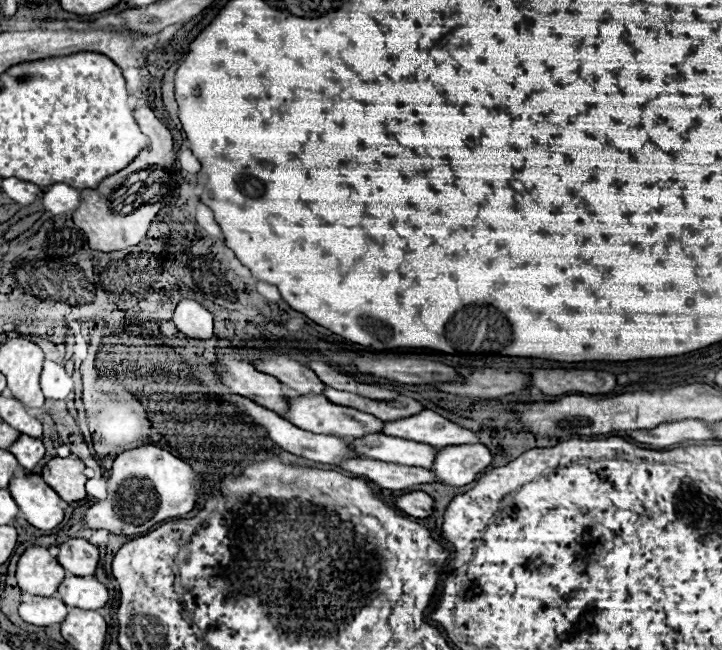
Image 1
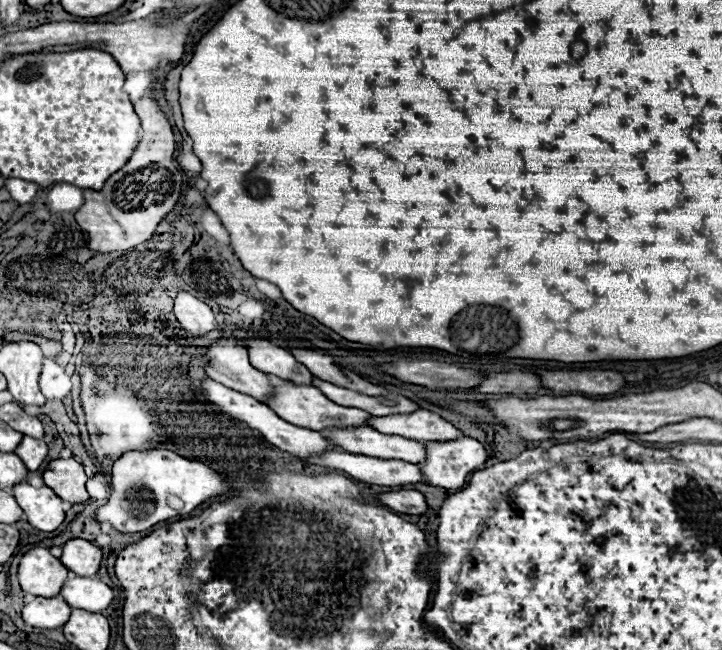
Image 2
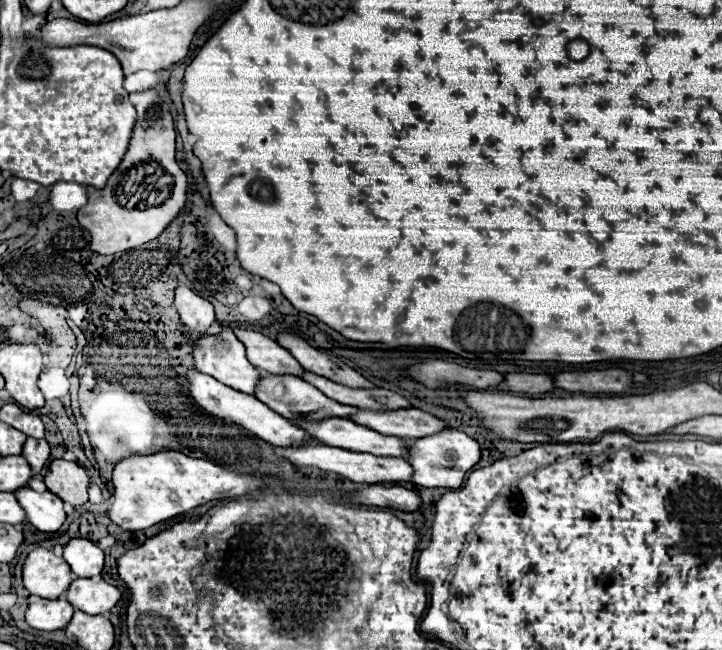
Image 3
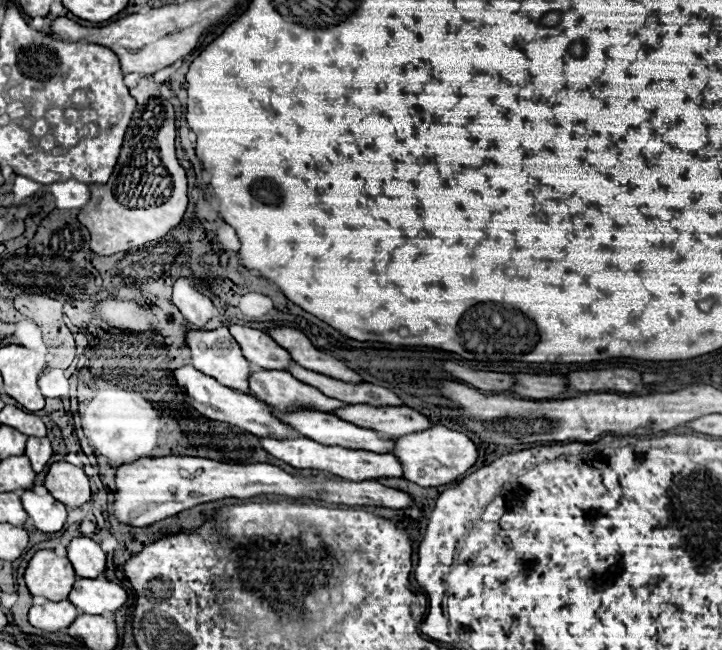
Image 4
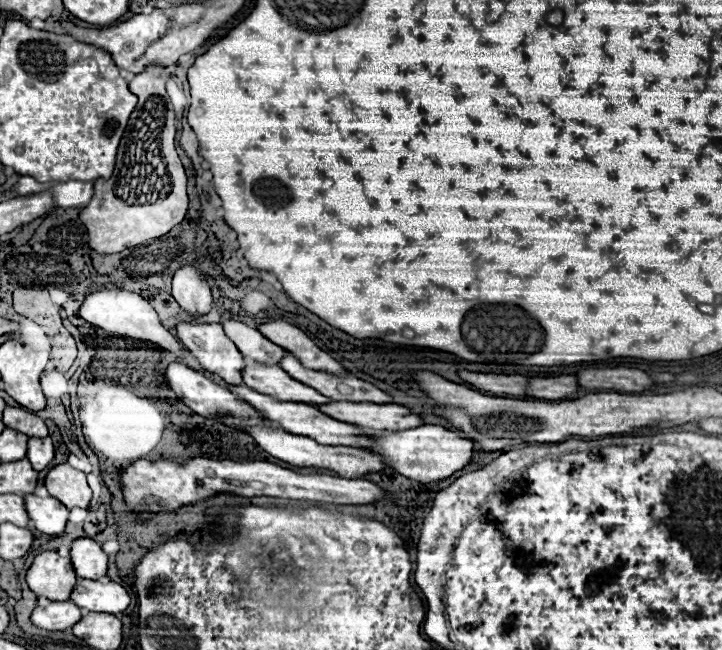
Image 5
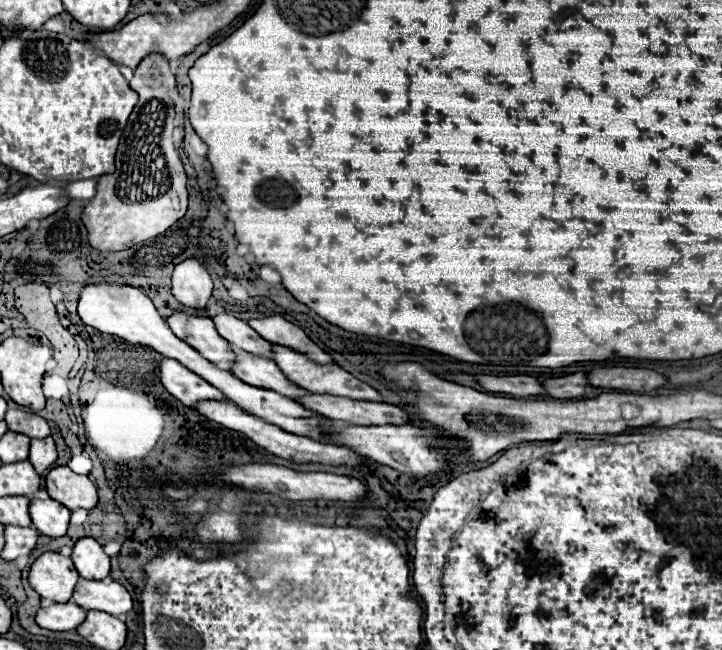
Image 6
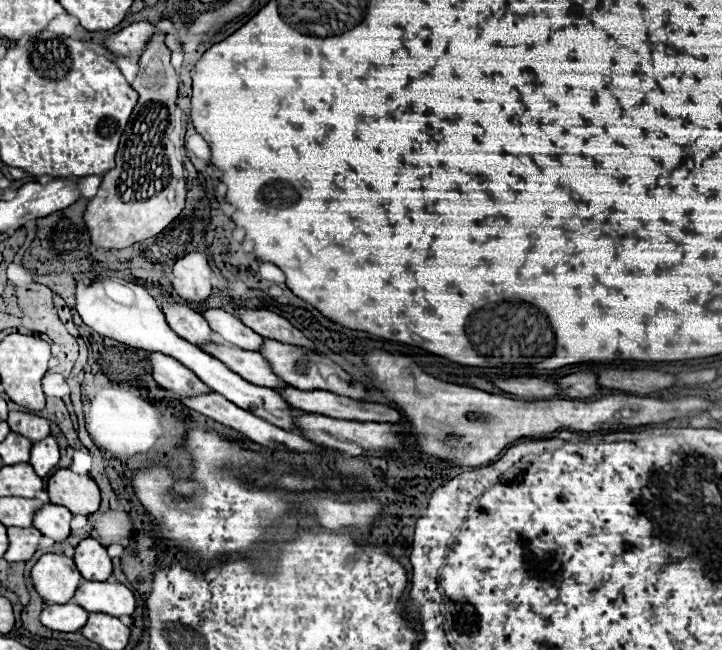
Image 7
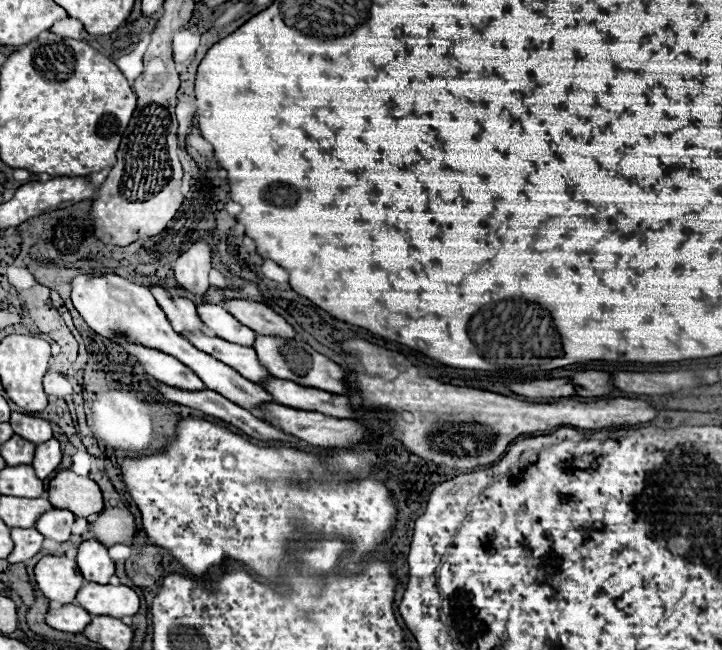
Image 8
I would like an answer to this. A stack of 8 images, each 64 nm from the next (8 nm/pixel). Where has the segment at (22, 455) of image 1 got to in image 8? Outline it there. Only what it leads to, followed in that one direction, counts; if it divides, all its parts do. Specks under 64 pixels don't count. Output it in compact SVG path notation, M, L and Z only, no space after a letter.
M56 438L36 446L36 456L34 456L32 466L40 480L48 478L58 468L60 462L62 462L62 452L60 452L60 442Z

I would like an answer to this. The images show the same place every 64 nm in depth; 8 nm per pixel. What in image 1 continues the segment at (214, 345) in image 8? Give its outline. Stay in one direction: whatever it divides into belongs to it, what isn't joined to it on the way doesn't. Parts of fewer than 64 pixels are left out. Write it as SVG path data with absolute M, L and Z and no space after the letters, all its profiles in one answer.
M288 396L286 400L288 400L288 410L282 414L282 418L296 424L298 428L304 428L304 430L310 430L310 432L328 432L328 434L346 436L346 438L348 436L360 438L360 436L366 436L366 434L382 432L380 420L374 418L372 414L360 412L356 408L332 404L326 396Z

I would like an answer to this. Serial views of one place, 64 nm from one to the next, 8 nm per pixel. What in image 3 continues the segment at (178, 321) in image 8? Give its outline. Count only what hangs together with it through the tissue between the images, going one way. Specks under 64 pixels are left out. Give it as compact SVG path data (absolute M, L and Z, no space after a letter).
M224 328L220 334L200 336L194 340L194 366L196 366L196 370L220 380L222 384L236 388L238 392L252 392L254 394L256 382L260 378L260 372L246 360L244 344L240 344L240 340L236 340L236 336L230 328Z

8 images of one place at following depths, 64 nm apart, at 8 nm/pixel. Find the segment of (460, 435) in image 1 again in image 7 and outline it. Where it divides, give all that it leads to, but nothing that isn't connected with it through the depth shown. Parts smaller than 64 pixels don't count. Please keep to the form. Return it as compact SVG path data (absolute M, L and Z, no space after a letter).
M284 386L280 396L288 400L298 410L316 412L332 416L338 420L356 420L356 422L400 422L400 412L382 404L358 402L346 396L338 396L326 390L298 390L294 386Z

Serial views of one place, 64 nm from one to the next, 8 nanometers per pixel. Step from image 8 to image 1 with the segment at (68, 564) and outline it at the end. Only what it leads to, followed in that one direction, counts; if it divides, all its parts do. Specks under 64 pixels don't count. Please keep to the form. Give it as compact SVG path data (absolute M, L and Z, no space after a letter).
M42 546L26 548L16 568L18 586L22 588L22 592L34 596L56 594L56 588L60 586L60 580L64 580L64 574L66 570L58 564L54 556L50 556L48 548Z

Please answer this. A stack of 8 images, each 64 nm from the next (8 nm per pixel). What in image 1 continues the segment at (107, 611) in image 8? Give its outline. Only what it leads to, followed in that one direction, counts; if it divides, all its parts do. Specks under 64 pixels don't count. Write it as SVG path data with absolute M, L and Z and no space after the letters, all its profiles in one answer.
M66 576L58 588L66 606L82 610L100 610L108 602L108 588L96 576Z

